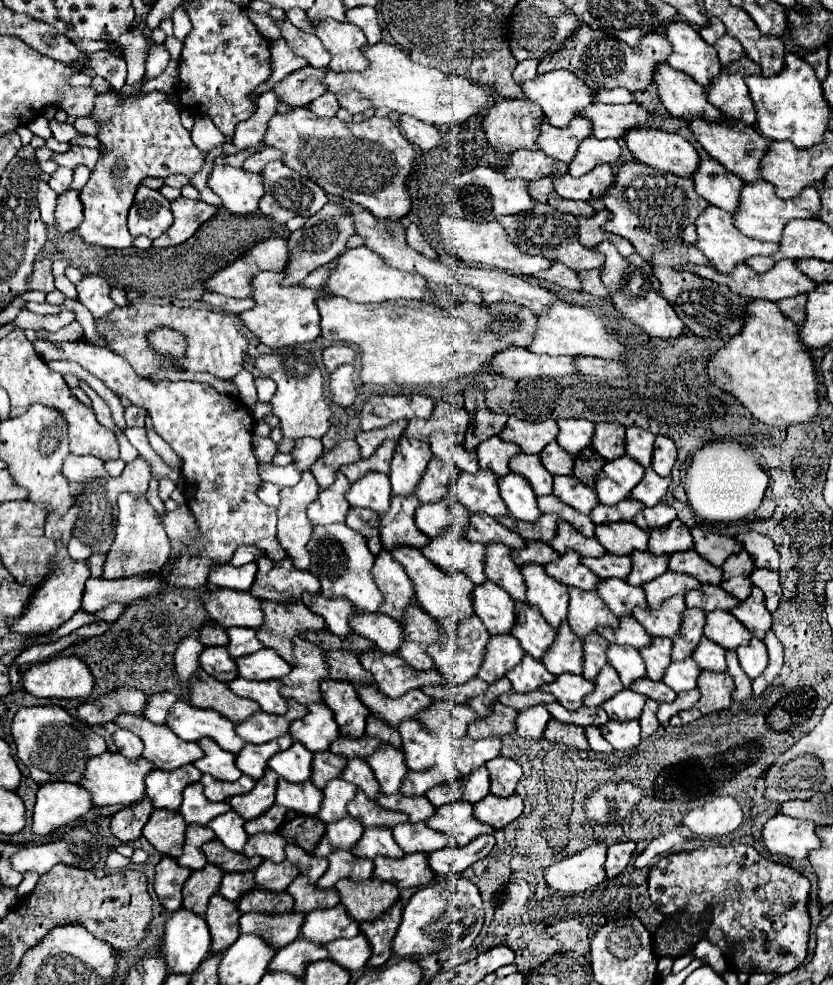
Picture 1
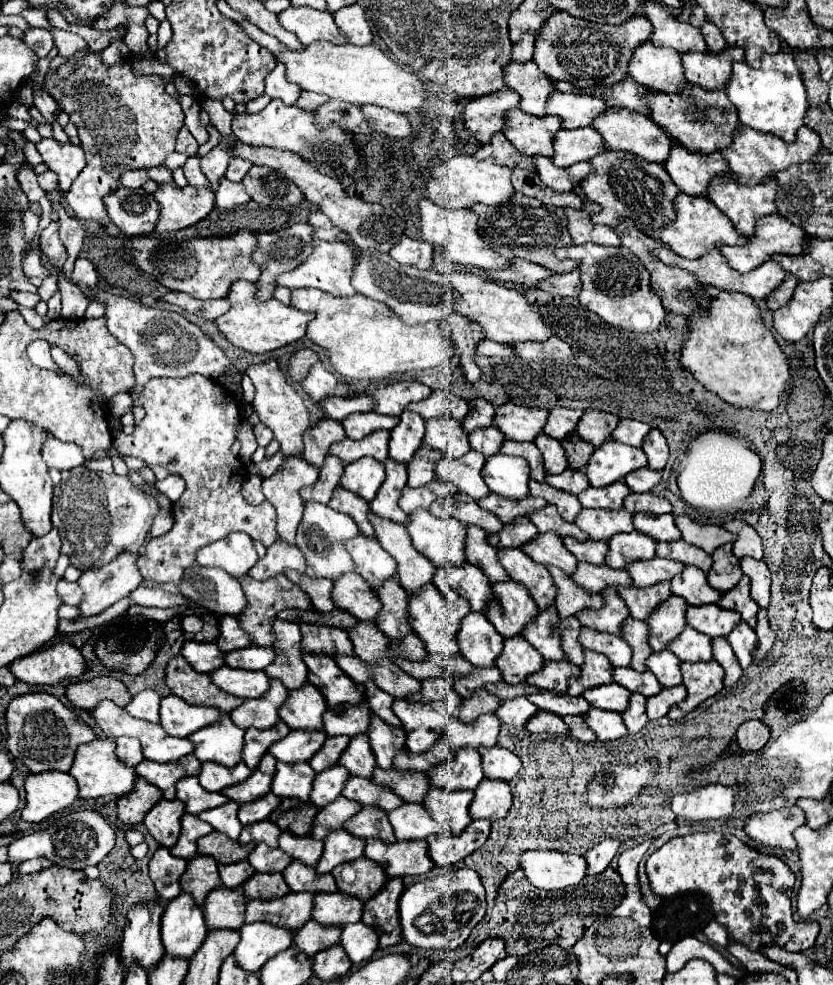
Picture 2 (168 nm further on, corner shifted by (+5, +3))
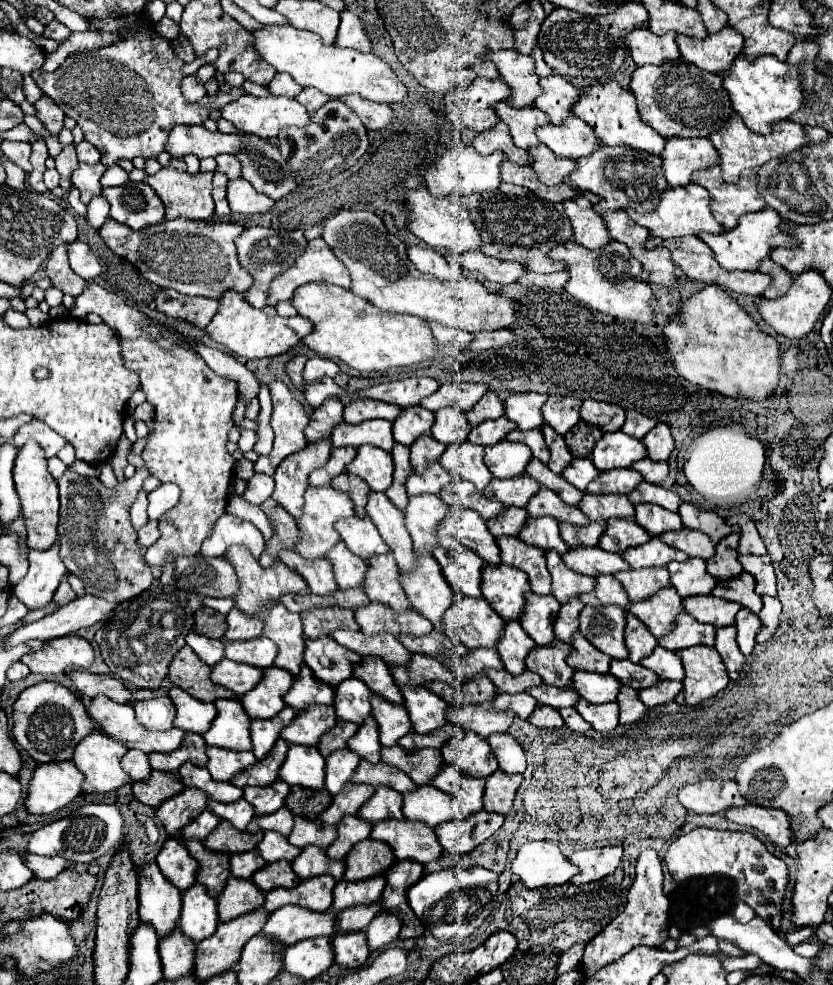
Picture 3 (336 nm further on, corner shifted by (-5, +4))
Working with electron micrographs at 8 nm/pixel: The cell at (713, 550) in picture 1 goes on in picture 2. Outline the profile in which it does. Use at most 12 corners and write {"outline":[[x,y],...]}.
{"outline":[[675,517],[683,539],[713,553],[737,539],[719,525]]}

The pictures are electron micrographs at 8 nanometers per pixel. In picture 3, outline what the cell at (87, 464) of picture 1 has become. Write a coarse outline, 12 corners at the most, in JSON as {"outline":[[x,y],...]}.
{"outline":[[33,420],[21,426],[11,444],[23,448],[31,438],[47,458],[67,444],[47,424]]}

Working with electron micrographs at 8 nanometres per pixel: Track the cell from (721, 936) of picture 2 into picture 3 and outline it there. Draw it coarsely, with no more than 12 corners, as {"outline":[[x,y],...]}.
{"outline":[[739,902],[733,914],[739,922],[749,922],[755,916],[753,908]]}

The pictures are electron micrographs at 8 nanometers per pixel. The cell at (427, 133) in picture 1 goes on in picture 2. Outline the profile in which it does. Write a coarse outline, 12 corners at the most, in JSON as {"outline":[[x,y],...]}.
{"outline":[[365,105],[369,129],[397,137],[411,137],[405,115],[377,105]]}

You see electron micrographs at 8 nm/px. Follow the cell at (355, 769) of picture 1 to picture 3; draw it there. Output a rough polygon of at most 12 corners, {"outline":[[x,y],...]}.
{"outline":[[373,716],[359,726],[347,746],[369,762],[381,750]]}

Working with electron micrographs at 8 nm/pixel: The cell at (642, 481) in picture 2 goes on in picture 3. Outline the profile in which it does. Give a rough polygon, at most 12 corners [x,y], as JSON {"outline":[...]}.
{"outline":[[641,458],[631,468],[645,482],[659,484],[667,476],[667,462]]}

